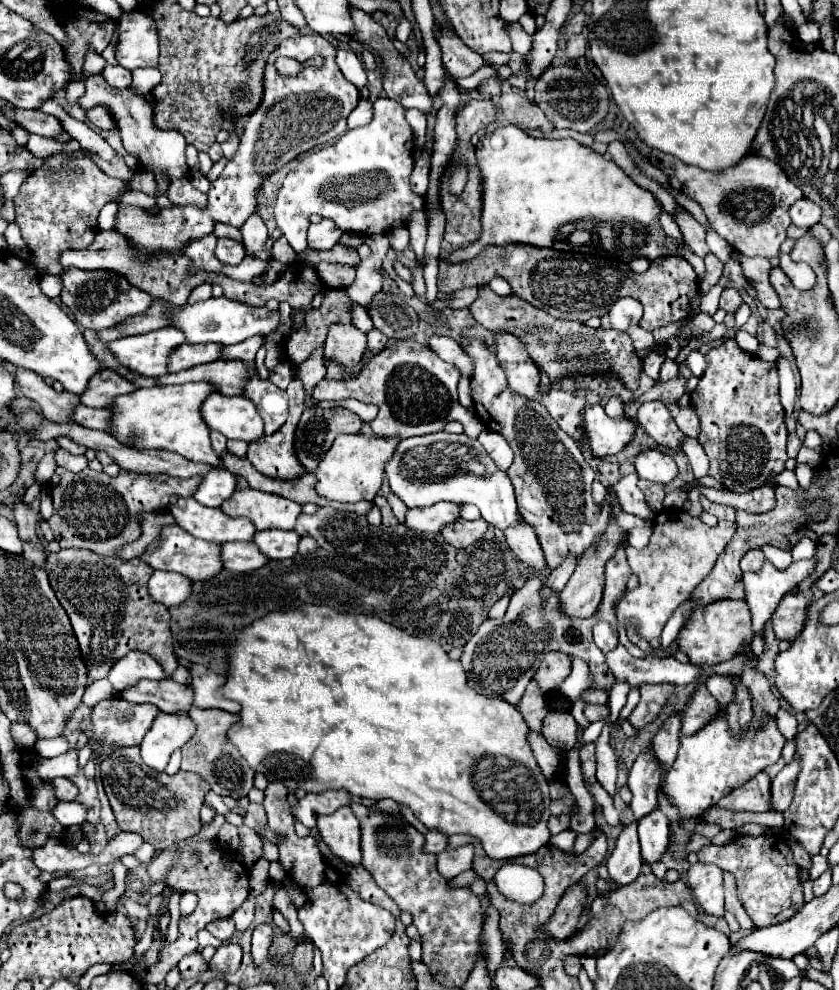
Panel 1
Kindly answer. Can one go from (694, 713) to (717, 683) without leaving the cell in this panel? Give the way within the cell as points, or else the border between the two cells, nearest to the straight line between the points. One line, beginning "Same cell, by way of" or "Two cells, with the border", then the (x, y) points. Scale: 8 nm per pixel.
Two cells, with the border (704, 681), (706, 687), (708, 688), (708, 691), (714, 696), (714, 699), (718, 701), (718, 704), (720, 704), (723, 708), (726, 709)

